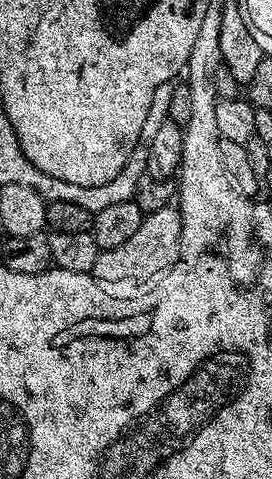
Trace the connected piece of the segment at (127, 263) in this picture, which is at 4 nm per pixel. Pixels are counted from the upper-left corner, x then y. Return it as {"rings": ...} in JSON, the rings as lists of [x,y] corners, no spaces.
{"rings":[[[174,205],[162,206],[157,212],[144,217],[141,228],[137,228],[137,232],[133,232],[132,238],[125,240],[125,244],[117,244],[117,248],[100,250],[90,275],[100,284],[108,284],[107,282],[145,282],[154,274],[160,273],[159,275],[162,275],[176,265],[178,258],[175,257],[179,254],[179,237],[182,236],[183,230],[185,231],[184,215],[180,214]]]}

